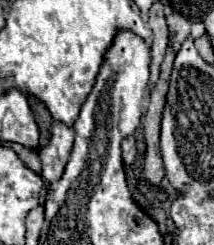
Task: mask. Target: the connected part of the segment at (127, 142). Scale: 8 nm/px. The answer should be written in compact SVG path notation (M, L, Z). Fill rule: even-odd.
M130 135L122 141L122 159L126 165L132 165L134 157L136 157L136 139Z

